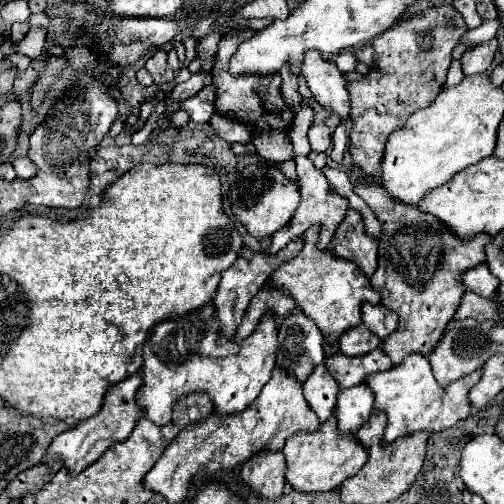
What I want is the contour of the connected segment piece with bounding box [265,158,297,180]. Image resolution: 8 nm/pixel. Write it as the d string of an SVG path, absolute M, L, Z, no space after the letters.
M291 158L285 162L269 162L268 160L265 160L266 164L274 164L277 168L279 168L285 176L288 178L291 178L292 180L297 180L296 175L296 165L294 160Z

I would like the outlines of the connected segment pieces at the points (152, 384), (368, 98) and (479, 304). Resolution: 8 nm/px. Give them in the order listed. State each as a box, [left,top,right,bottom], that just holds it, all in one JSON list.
[[135,304,277,426],[349,4,467,175],[453,292,497,320]]

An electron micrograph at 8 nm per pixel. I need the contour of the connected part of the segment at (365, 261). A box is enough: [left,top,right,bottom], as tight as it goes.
[335,208,377,278]

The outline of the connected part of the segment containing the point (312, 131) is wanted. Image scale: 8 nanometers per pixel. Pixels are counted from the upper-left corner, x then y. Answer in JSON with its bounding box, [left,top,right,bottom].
[309,122,331,152]

